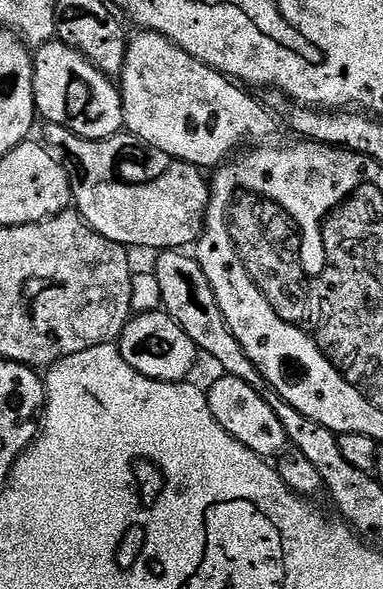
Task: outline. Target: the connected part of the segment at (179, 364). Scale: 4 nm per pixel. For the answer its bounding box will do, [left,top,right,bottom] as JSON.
[116,311,200,381]

